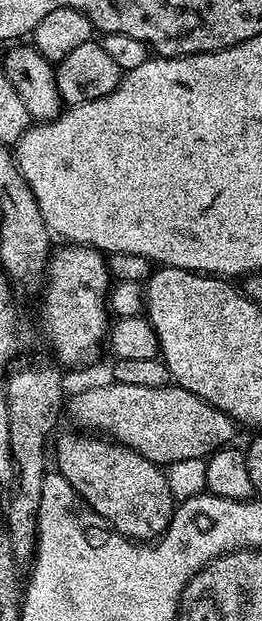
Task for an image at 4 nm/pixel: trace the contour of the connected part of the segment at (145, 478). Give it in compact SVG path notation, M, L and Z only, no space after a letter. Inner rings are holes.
M73 431L56 436L56 474L62 475L89 504L90 509L125 538L134 541L160 539L161 534L169 528L175 510L175 500L166 472L122 443L93 433Z

